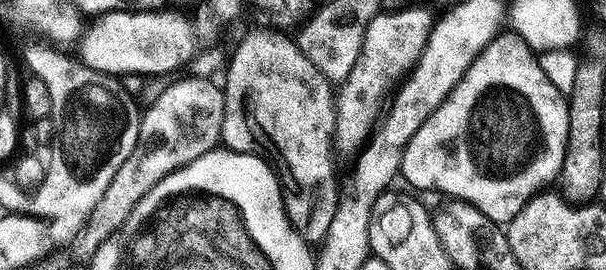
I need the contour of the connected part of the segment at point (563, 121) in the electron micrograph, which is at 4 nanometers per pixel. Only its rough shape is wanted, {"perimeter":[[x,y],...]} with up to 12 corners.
{"perimeter":[[518,34],[475,56],[400,177],[508,224],[560,179],[569,104]]}

